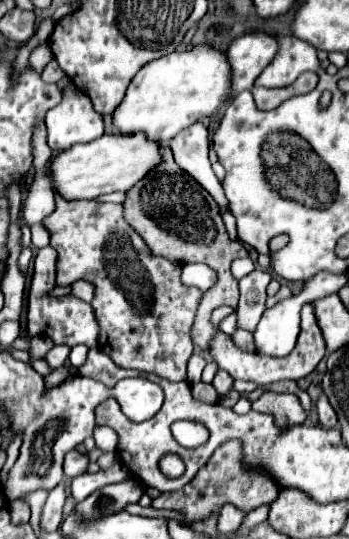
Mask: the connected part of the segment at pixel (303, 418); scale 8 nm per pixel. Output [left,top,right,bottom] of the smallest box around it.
[253,391,309,431]

